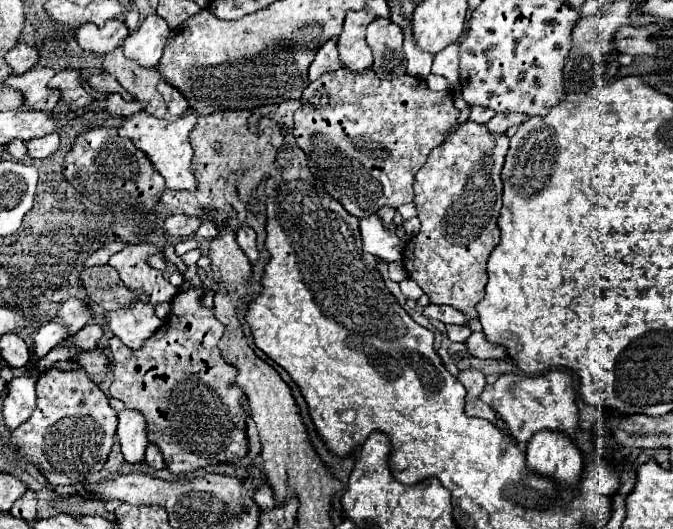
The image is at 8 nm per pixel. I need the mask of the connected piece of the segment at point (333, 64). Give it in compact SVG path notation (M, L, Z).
M330 39L318 49L318 53L310 65L308 77L310 77L310 81L316 81L318 77L322 77L330 71L336 71L338 67L340 67L340 59L338 59L338 51L336 51L336 39Z

